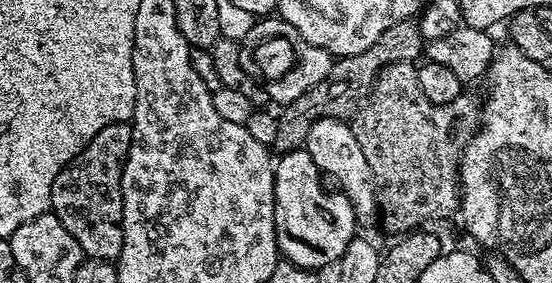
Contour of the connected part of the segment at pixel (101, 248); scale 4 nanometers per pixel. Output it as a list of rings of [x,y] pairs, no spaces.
[[[110,123],[57,173],[51,211],[69,229],[88,259],[118,260],[123,244],[123,166],[131,148],[132,124]]]

